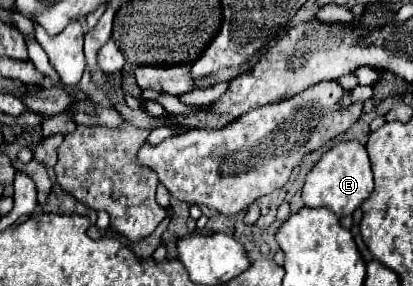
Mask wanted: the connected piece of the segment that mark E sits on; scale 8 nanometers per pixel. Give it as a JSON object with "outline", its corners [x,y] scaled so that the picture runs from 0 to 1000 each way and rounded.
{"outline":[[[847,490],[847,497],[823,497],[765,566],[765,580],[741,615],[731,699],[746,727],[785,720],[814,741],[818,755],[843,755],[896,685],[901,657],[906,657],[906,636],[901,636],[891,531],[872,497]]]}

